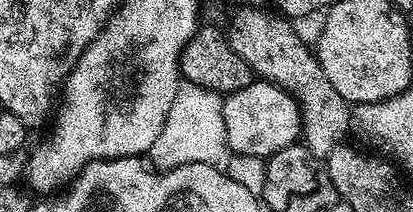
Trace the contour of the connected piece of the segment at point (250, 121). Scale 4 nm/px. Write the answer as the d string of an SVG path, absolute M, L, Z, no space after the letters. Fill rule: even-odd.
M256 79L254 83L244 83L235 92L226 93L223 121L227 147L232 153L240 152L243 156L270 158L274 152L280 152L300 139L299 106L295 97L284 92L279 85L261 79Z

